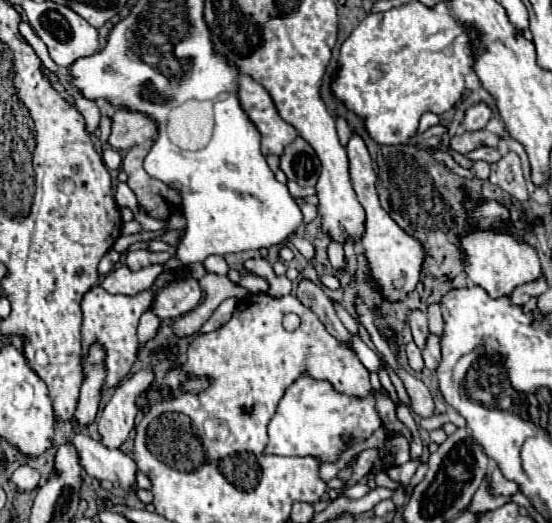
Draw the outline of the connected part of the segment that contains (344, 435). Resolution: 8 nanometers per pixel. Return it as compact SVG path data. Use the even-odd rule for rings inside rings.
M301 374L283 394L275 416L269 422L269 454L311 456L319 462L337 462L339 456L355 442L367 440L379 426L381 416L375 408L375 392L365 398L337 392L331 382L315 380Z

